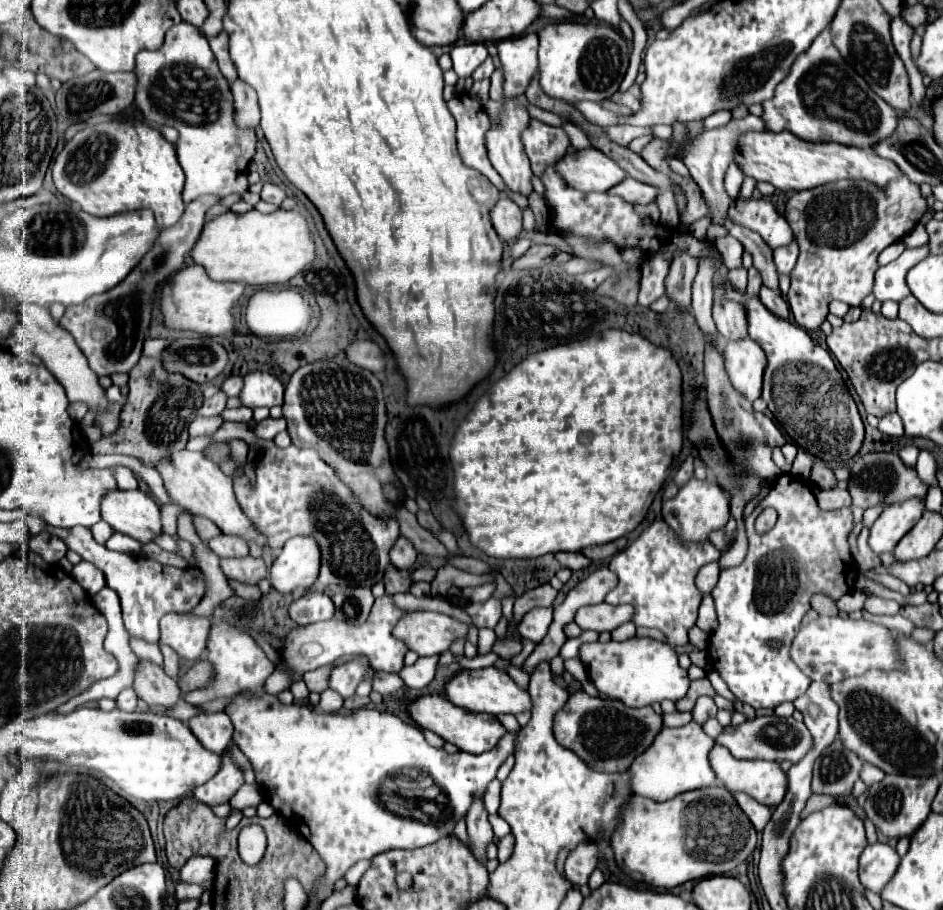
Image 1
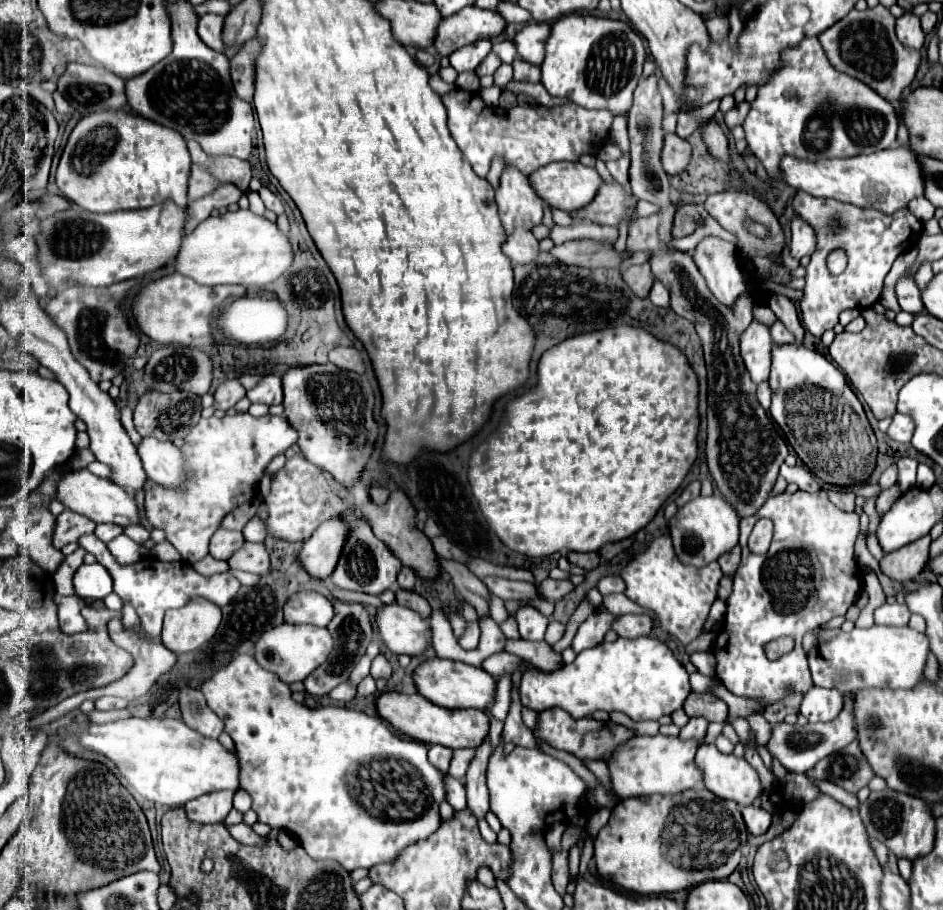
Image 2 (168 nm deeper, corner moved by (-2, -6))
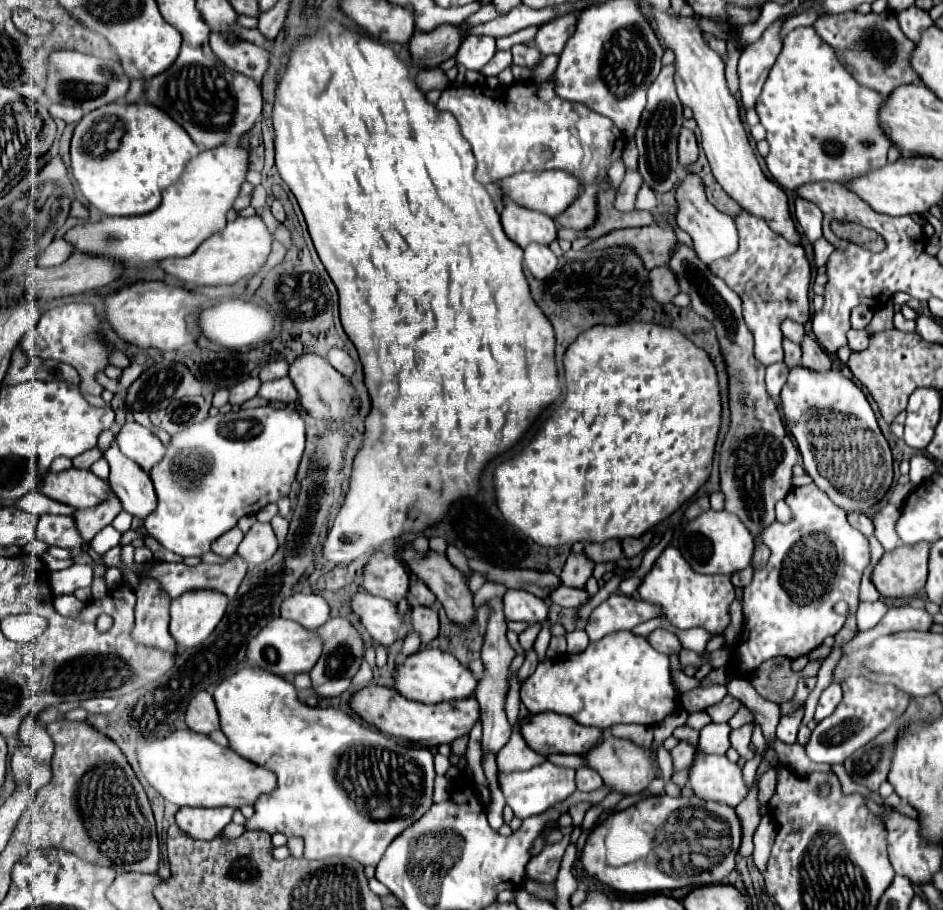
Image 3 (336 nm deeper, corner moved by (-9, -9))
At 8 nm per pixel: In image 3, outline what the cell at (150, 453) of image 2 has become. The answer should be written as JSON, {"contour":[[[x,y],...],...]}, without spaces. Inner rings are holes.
{"contour":[[[127,421],[119,429],[115,443],[123,455],[139,463],[145,471],[153,469],[153,465],[157,465],[165,455],[165,445],[159,441],[159,437],[135,421]]]}

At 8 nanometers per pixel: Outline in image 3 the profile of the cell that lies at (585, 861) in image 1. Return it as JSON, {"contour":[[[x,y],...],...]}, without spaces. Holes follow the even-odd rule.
{"contour":[[[545,837],[545,845],[543,845],[541,853],[535,855],[527,865],[527,877],[545,881],[545,883],[555,883],[565,849],[567,849],[567,839],[563,839],[559,843],[549,843]]]}

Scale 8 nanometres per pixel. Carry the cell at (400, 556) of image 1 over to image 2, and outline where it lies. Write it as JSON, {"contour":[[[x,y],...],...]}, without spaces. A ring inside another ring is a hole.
{"contour":[[[402,568],[400,574],[398,574],[398,586],[400,586],[402,590],[414,590],[414,584],[416,584],[416,574],[414,574],[414,570]]]}

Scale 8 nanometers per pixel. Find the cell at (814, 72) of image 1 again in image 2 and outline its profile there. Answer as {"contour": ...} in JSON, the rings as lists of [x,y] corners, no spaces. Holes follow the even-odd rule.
{"contour":[[[804,38],[798,46],[782,52],[780,68],[758,88],[758,96],[742,126],[748,148],[760,158],[768,176],[782,182],[782,156],[818,162],[872,154],[894,146],[898,116],[894,106],[870,86],[830,66],[816,38]]]}

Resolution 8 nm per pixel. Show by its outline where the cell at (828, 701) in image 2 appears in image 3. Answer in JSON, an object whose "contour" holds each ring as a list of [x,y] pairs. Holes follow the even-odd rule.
{"contour":[[[831,683],[823,693],[821,693],[821,699],[819,699],[819,705],[817,705],[817,711],[815,711],[815,721],[823,721],[825,717],[829,717],[835,707],[841,703],[841,685],[837,683]]]}

